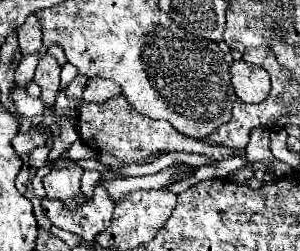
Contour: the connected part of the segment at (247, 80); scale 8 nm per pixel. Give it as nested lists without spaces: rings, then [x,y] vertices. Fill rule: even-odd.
[[[237,60],[229,66],[229,72],[231,72],[231,84],[241,102],[259,104],[269,96],[271,82],[265,70],[249,66],[243,60]]]

